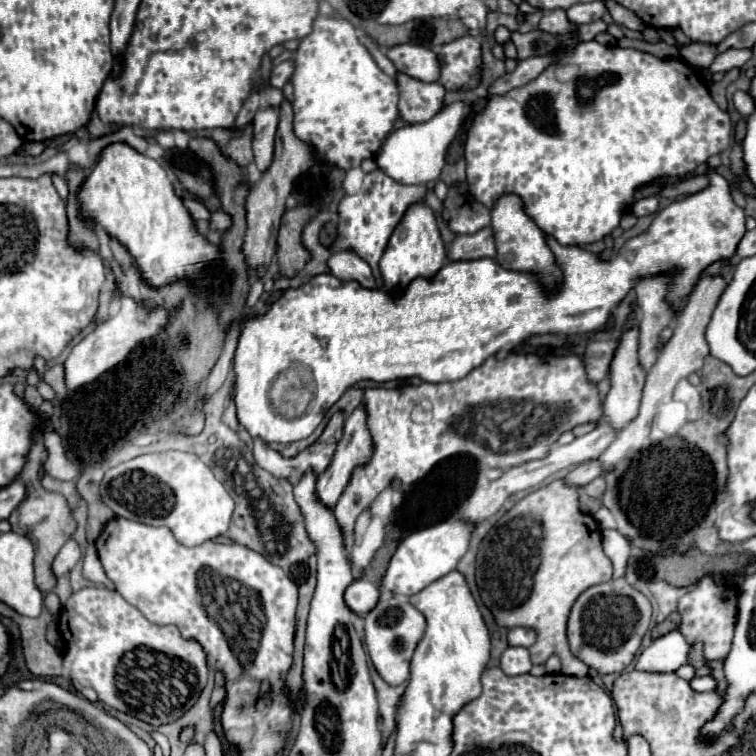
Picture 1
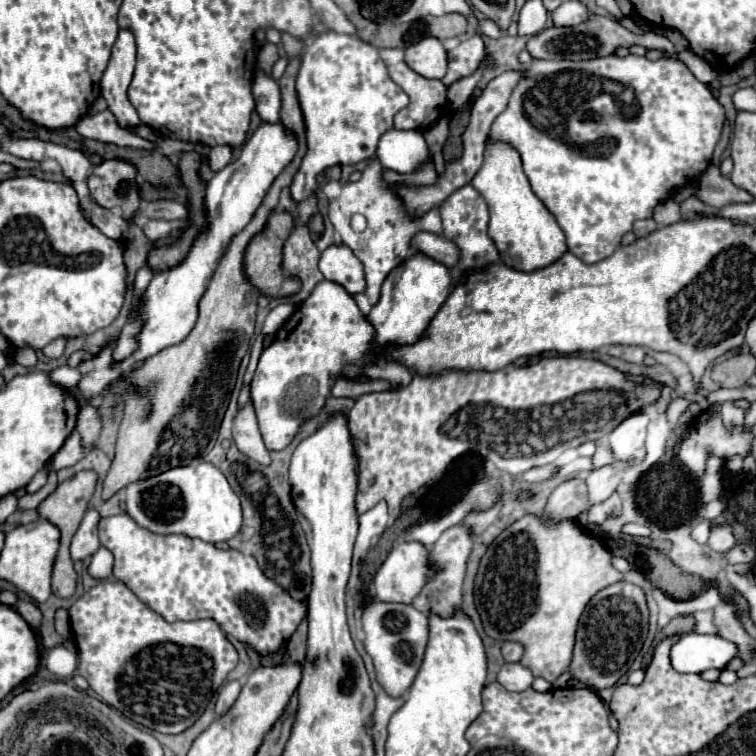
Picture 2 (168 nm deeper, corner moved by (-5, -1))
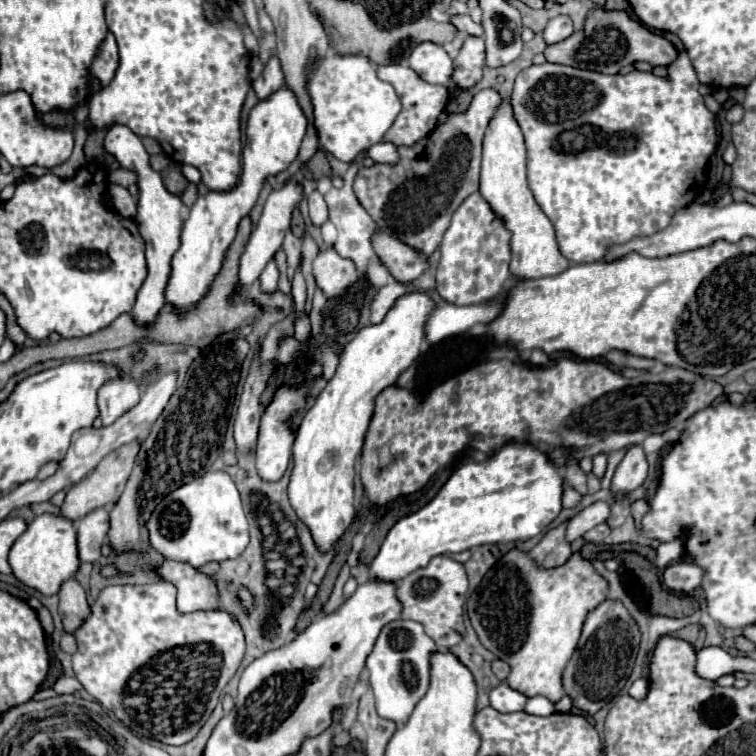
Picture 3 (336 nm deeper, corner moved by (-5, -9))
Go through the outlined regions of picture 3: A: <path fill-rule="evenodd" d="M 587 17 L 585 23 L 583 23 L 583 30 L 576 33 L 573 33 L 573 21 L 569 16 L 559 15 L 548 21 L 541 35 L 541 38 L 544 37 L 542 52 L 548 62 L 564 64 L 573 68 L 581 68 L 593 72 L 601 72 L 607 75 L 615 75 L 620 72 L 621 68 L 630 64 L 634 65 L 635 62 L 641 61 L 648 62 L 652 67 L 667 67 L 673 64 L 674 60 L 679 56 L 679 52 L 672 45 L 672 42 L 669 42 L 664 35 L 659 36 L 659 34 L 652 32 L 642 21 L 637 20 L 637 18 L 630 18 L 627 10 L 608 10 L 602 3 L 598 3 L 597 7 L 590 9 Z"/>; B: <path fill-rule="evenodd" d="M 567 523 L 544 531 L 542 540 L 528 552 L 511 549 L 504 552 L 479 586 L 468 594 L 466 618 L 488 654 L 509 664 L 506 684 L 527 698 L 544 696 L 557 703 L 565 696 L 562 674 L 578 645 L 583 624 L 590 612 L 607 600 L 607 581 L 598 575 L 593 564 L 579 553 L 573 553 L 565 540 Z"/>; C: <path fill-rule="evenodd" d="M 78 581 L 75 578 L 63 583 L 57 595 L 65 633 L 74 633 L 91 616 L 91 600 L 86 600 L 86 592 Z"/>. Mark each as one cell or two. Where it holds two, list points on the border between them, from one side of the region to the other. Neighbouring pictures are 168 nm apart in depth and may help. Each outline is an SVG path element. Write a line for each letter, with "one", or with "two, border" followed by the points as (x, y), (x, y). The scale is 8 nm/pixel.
A: two, border (572, 33), (560, 41), (544, 45)
B: two, border (527, 552), (529, 557), (539, 567), (543, 568), (561, 566), (570, 557), (572, 552)
C: one

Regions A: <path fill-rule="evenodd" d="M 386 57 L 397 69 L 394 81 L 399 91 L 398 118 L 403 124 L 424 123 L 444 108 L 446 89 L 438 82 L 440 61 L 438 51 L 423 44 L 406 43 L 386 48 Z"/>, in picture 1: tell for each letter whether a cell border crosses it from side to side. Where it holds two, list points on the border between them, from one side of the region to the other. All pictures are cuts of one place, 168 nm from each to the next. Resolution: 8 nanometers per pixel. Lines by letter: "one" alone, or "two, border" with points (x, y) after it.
A: two, border (398, 71), (401, 70), (425, 82), (437, 81)

